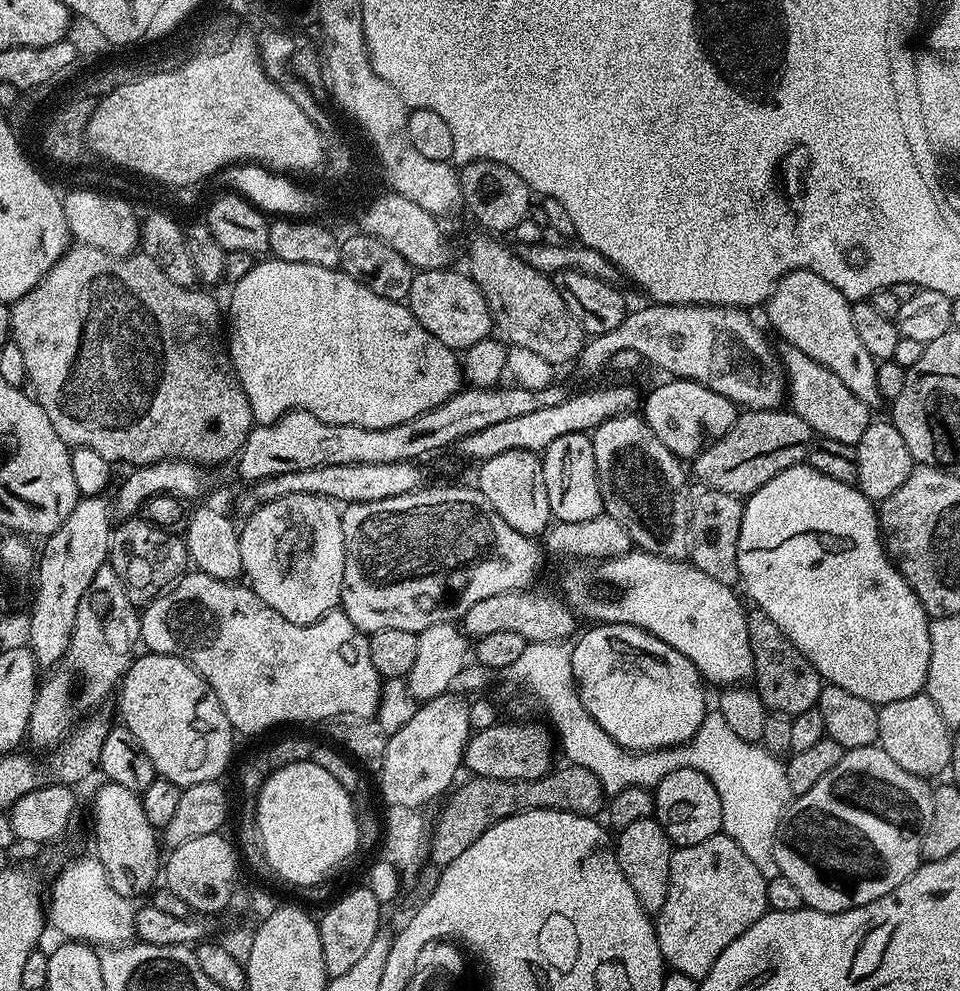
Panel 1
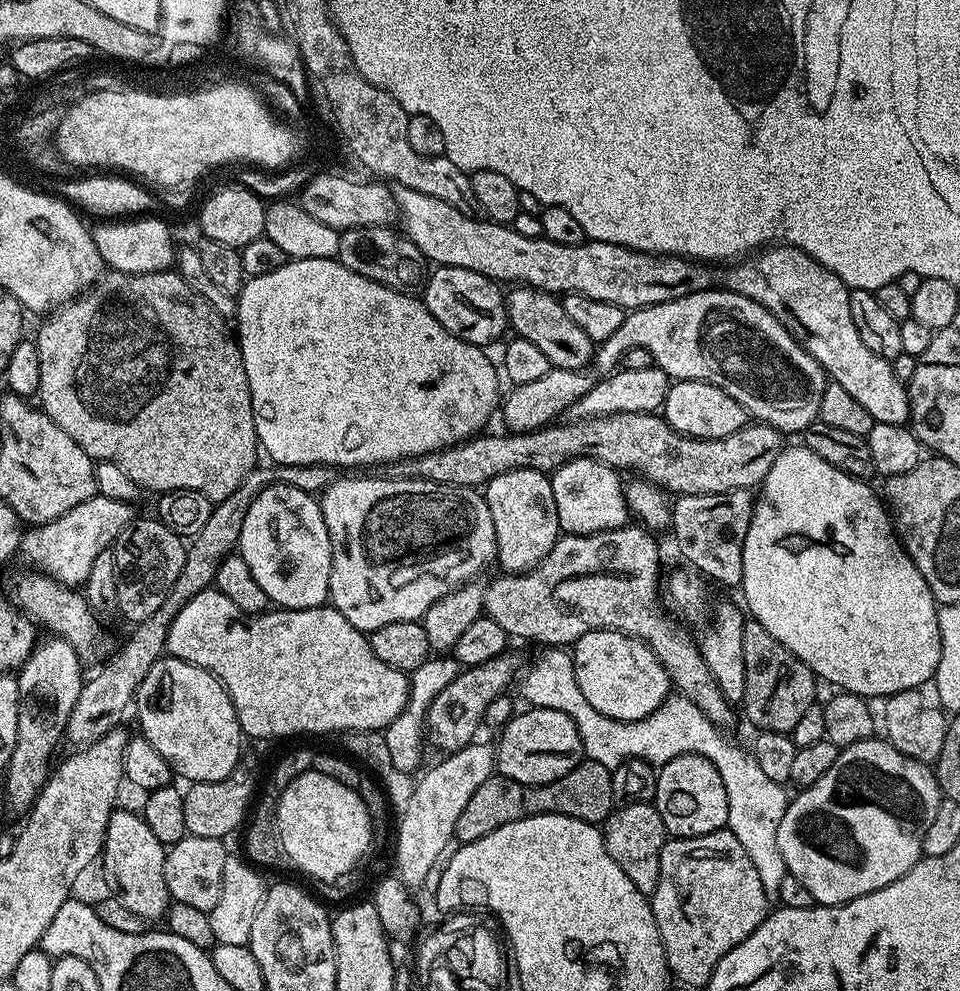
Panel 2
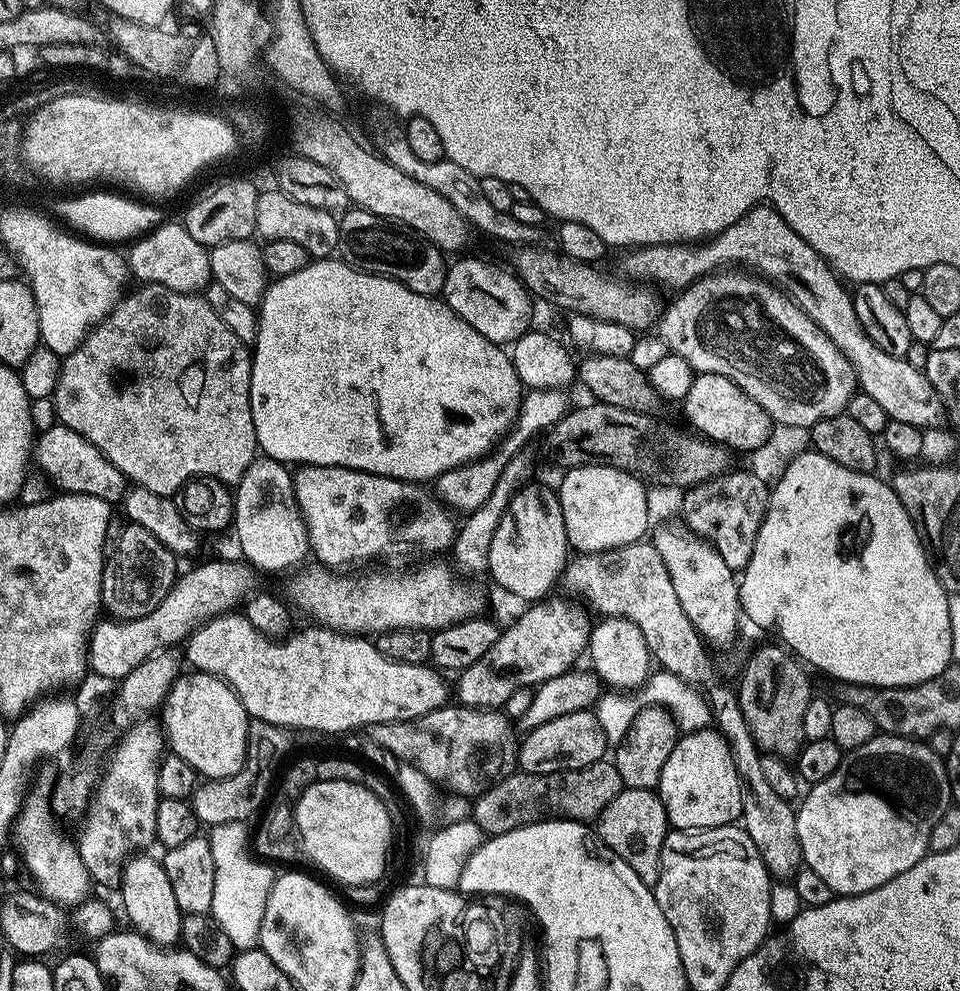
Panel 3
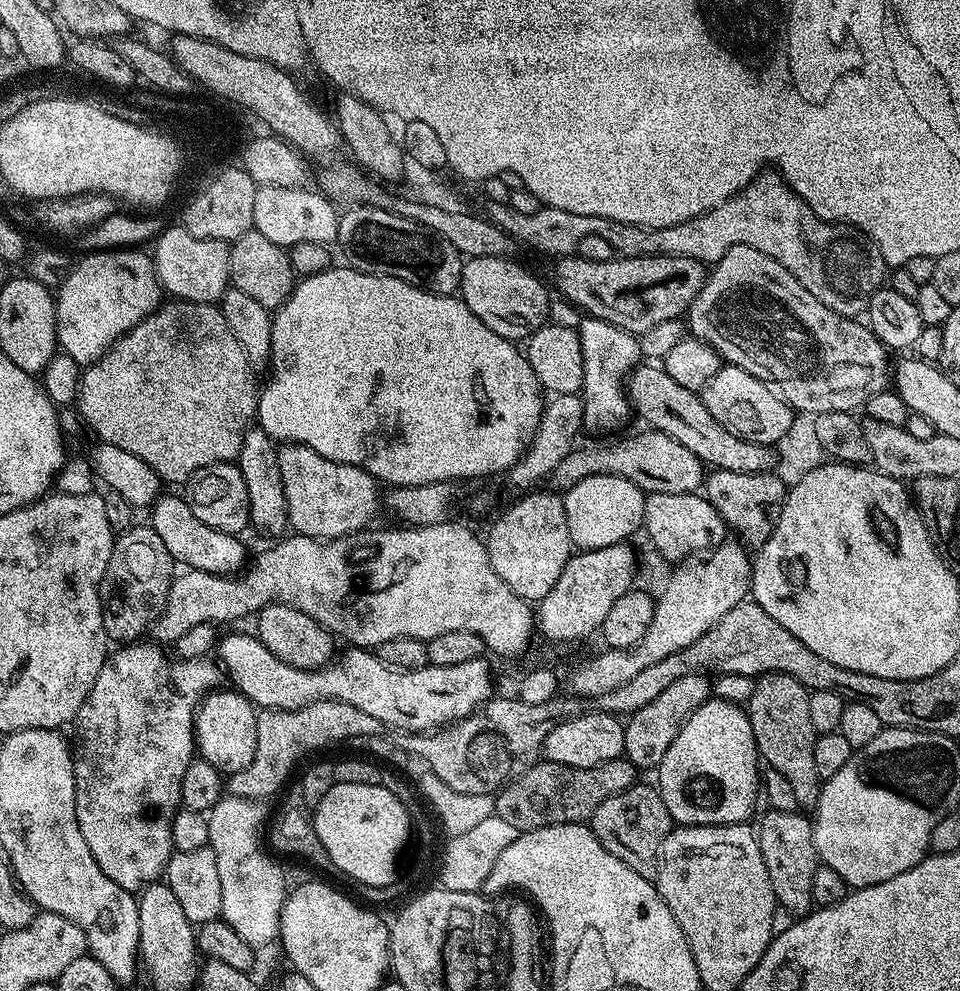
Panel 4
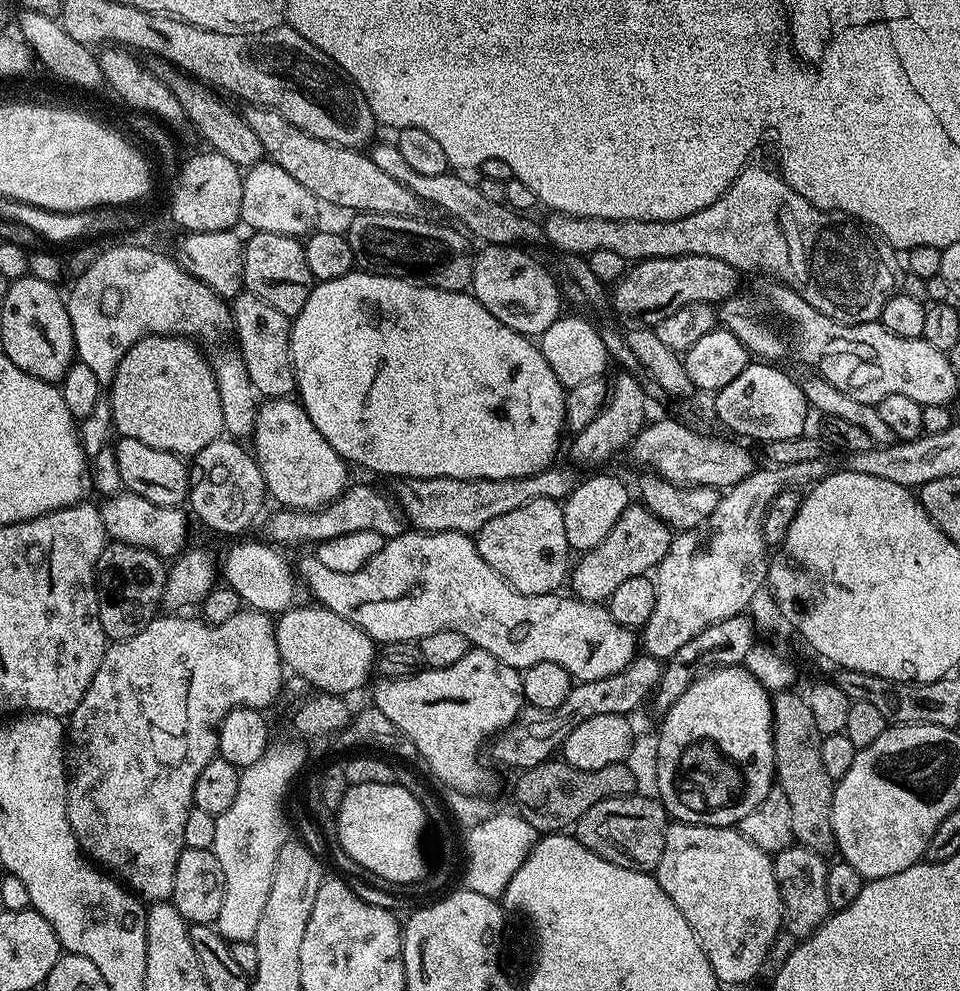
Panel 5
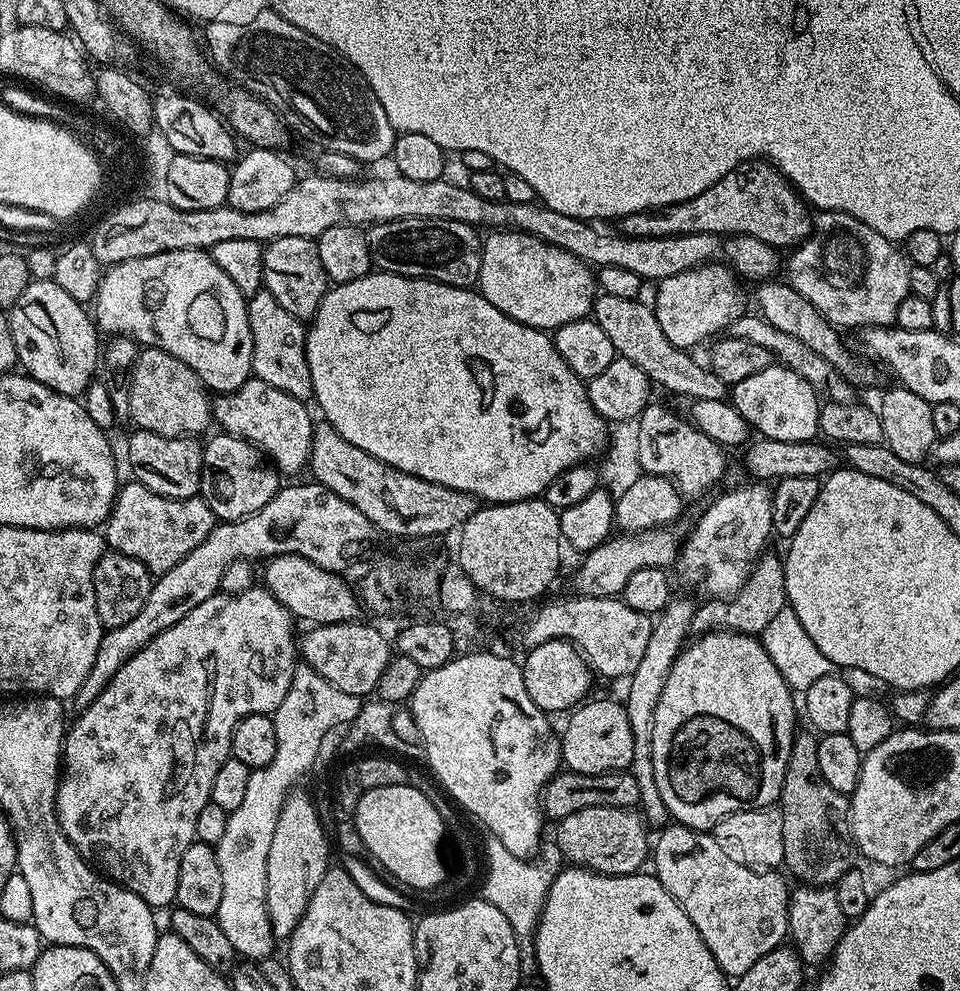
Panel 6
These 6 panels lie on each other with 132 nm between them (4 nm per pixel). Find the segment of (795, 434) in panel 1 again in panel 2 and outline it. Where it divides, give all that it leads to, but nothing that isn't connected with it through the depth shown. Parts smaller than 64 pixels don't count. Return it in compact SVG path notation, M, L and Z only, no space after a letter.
M635 412L634 414L610 414L609 416L590 416L571 422L556 422L546 428L536 428L532 432L514 432L504 436L488 436L477 434L471 440L464 440L442 450L434 450L430 454L422 454L415 458L395 460L389 464L379 465L378 476L381 480L425 480L435 484L449 484L459 488L479 489L495 478L498 474L509 472L511 468L525 468L551 474L557 468L574 458L588 456L611 468L623 470L628 474L649 480L669 494L681 496L697 496L698 494L718 494L730 490L752 490L763 484L766 474L770 474L770 466L778 458L778 454L786 447L785 437L778 429L761 422L749 422L734 434L726 434L726 438L699 440L693 436L684 436L674 431L665 422L663 415L654 412Z

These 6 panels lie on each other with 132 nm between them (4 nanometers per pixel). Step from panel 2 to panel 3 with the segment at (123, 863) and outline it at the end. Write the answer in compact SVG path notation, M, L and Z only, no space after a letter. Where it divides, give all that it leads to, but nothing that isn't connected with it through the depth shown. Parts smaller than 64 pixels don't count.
M136 854L124 865L124 873L120 879L118 895L124 903L124 912L133 929L153 940L161 946L172 946L180 939L184 916L178 901L174 899L174 889L170 886L170 878L166 878L166 870L159 859L152 854Z

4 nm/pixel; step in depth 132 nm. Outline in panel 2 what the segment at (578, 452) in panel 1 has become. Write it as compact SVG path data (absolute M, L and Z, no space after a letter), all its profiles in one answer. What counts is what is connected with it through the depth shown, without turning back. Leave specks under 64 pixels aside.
M588 456L574 458L551 473L554 506L558 510L561 533L570 536L585 536L586 534L598 534L599 532L609 532L615 528L625 527L629 523L630 513L628 511L628 503L624 497L626 484L623 479L620 481L620 476L621 473L617 469L597 460L592 460Z

